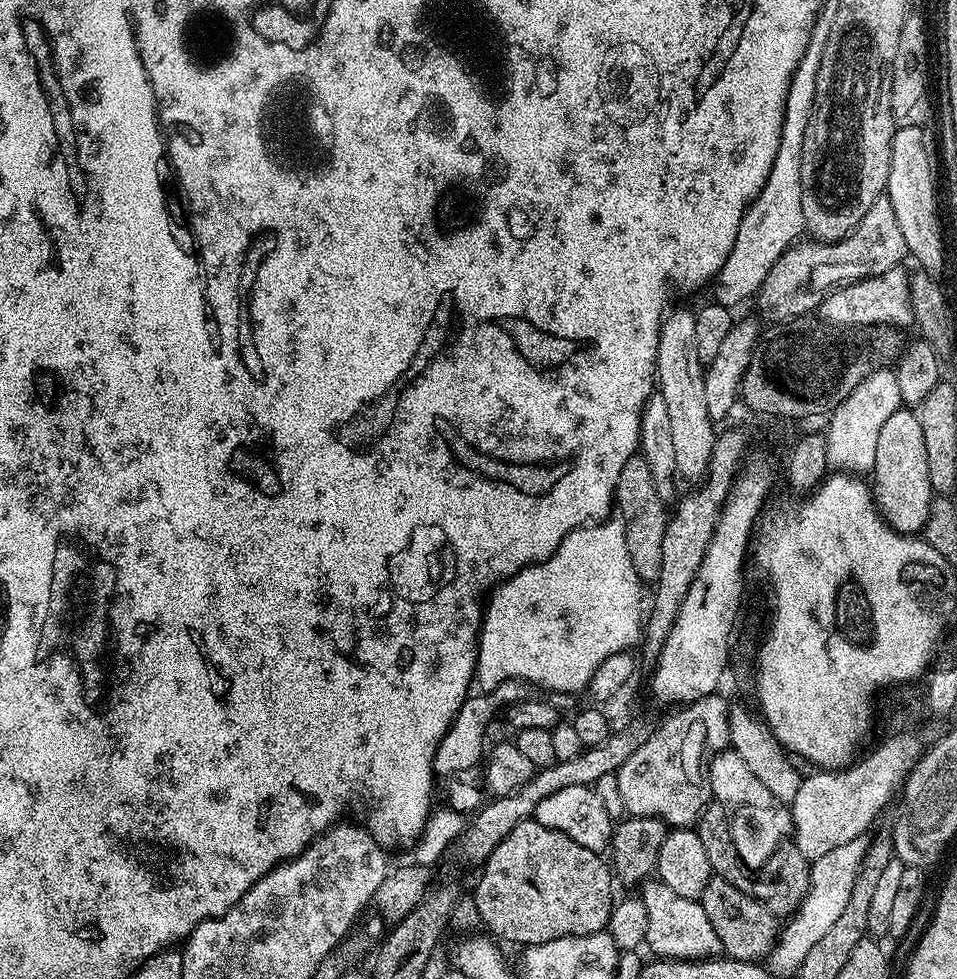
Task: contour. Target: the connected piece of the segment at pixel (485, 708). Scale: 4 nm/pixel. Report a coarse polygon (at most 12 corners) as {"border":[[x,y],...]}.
{"border":[[469,695],[440,740],[449,807],[482,802],[470,774],[483,765],[493,695]]}

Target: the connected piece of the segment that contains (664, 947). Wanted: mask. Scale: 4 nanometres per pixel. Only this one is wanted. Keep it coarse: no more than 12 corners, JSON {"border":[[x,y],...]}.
{"border":[[643,881],[644,944],[657,957],[712,958],[718,934],[699,899]]}

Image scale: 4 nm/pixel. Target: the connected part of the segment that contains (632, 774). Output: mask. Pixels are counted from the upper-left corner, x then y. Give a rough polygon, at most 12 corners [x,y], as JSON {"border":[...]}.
{"border":[[720,694],[683,707],[614,773],[628,816],[695,825]]}

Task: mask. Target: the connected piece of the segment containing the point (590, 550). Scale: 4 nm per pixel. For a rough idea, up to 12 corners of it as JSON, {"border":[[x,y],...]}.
{"border":[[624,521],[568,532],[491,589],[474,665],[584,692],[629,647]]}

